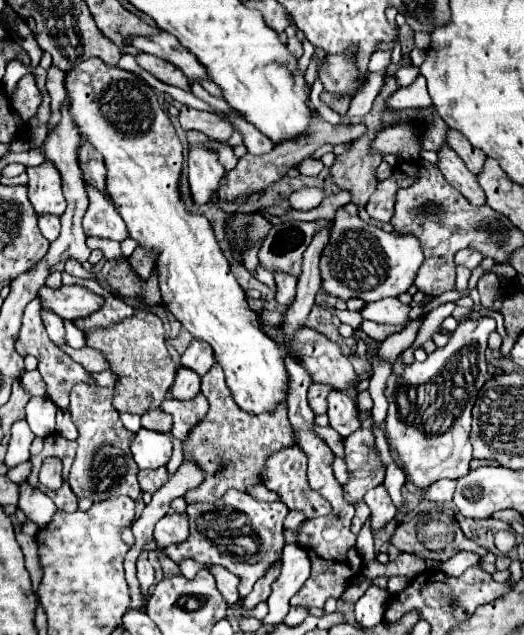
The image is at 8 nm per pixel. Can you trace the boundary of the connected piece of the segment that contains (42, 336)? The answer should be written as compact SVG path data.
M34 298L26 308L24 308L24 316L22 316L22 330L20 330L20 336L18 336L18 342L16 342L16 350L26 356L26 354L32 354L38 358L38 372L42 374L46 386L48 386L48 398L58 404L60 408L68 408L68 394L72 390L74 384L78 382L90 382L94 384L94 380L88 376L88 372L76 364L68 354L64 354L56 344L52 344L52 340L48 338L48 334L44 332L44 324L42 324L42 318L40 318L40 300Z

